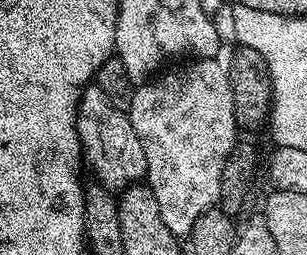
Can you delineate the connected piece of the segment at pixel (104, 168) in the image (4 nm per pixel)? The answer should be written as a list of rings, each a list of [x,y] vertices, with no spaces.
[[[93,83],[88,85],[79,97],[77,131],[79,141],[83,145],[86,164],[91,164],[91,169],[96,175],[94,178],[104,189],[122,191],[146,178],[145,147],[141,147],[141,139],[133,127],[130,116],[113,103],[109,103],[105,91],[101,91],[101,87]]]

